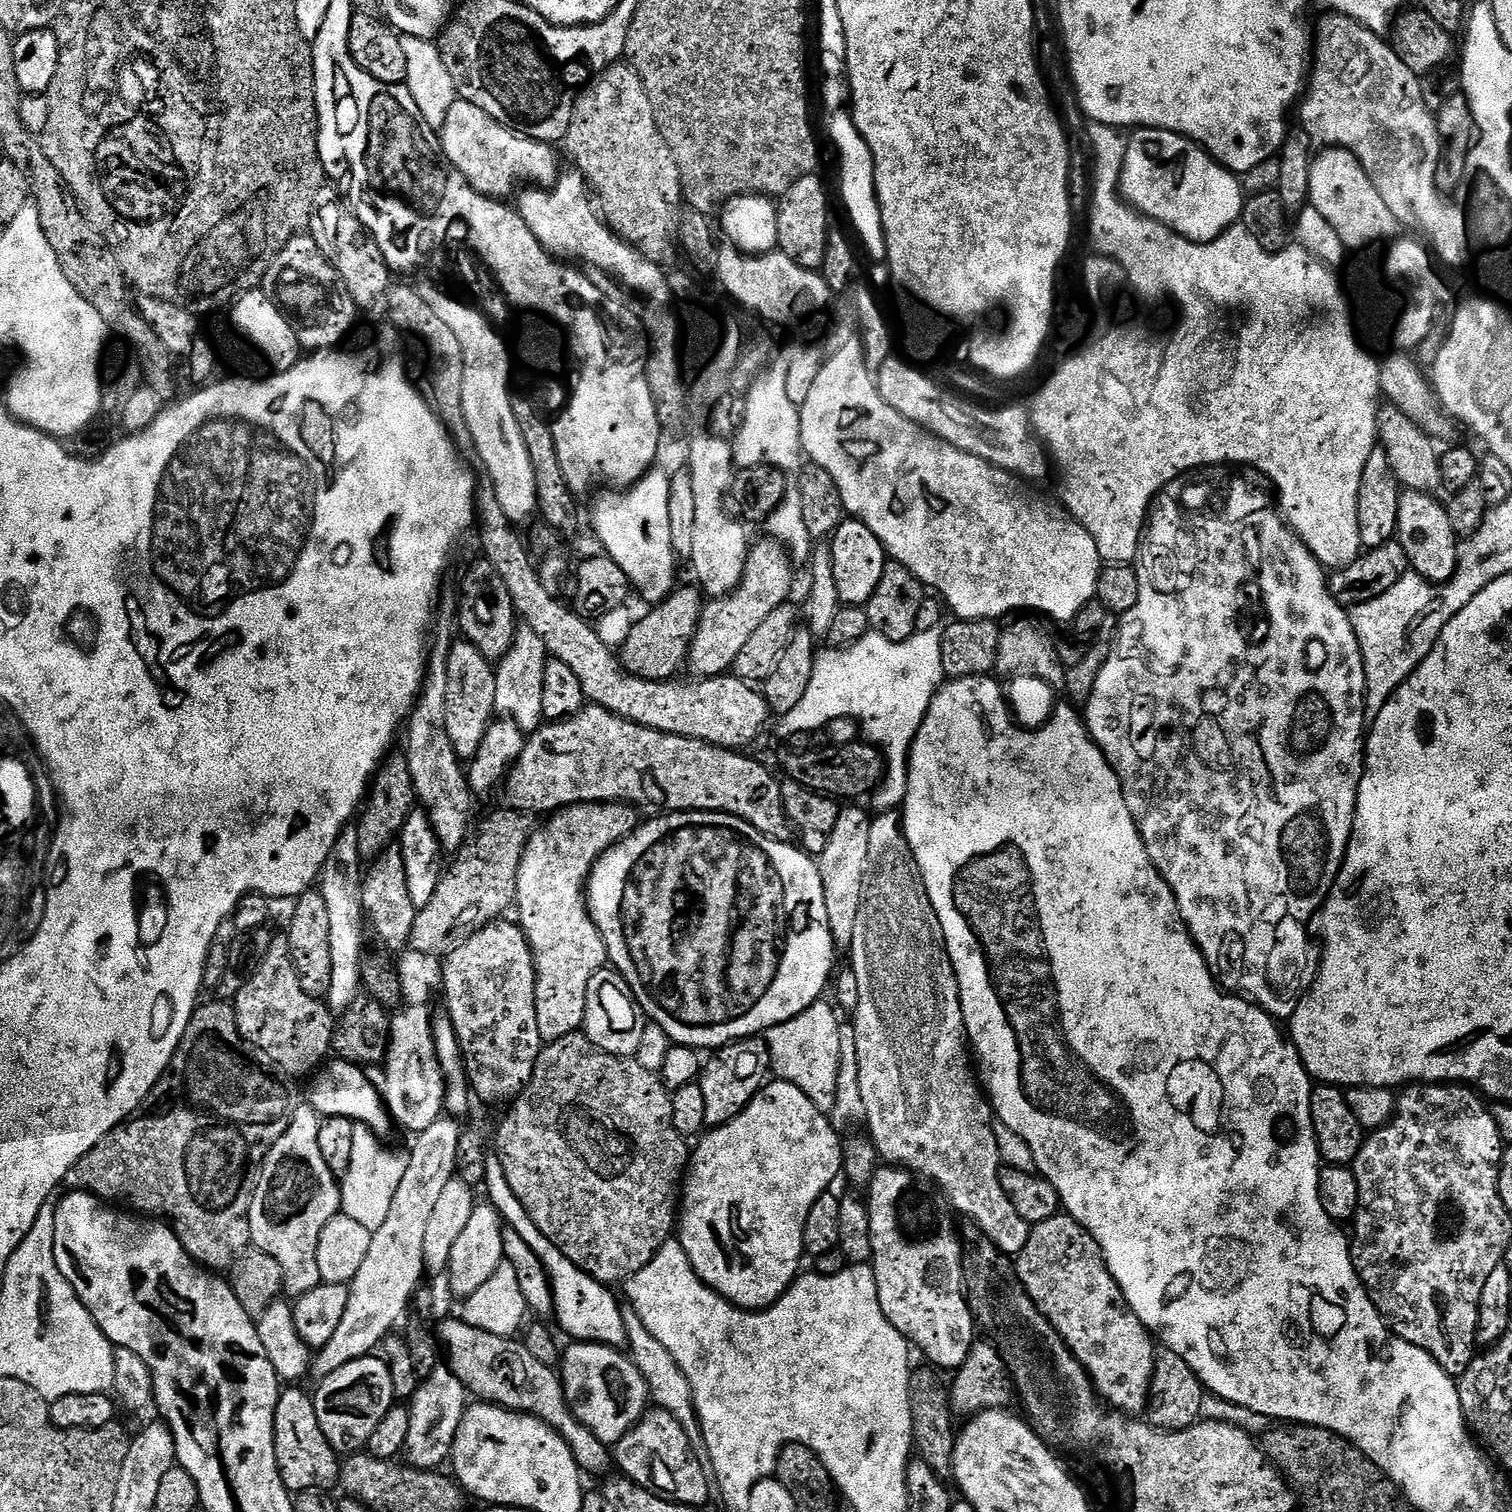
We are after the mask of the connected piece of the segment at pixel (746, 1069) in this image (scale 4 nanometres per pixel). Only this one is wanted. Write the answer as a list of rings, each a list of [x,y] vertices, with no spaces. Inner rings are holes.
[[[749,1038],[738,1040],[724,1045],[715,1053],[712,1061],[703,1065],[698,1081],[704,1101],[706,1101],[706,1125],[709,1129],[720,1128],[726,1122],[730,1122],[764,1087],[770,1076],[771,1054],[764,1038]]]

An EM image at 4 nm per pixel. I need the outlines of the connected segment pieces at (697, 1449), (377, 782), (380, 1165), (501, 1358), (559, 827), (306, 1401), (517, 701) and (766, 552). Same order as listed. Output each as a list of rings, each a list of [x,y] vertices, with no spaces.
[[[631,1306],[625,1307],[623,1313],[627,1338],[626,1352],[632,1365],[638,1370],[638,1374],[642,1374],[646,1382],[651,1403],[674,1414],[674,1419],[682,1426],[682,1430],[686,1430],[686,1438],[690,1438],[690,1446],[696,1455],[696,1461],[704,1469],[711,1469],[712,1463],[706,1450],[704,1431],[694,1406],[694,1394],[690,1390],[690,1382],[686,1382],[686,1374],[682,1374],[682,1366],[678,1366],[678,1362],[674,1362],[674,1354],[670,1354],[670,1350],[666,1350],[666,1346],[662,1346],[662,1342],[658,1342],[658,1338],[654,1338],[654,1334],[650,1334],[646,1326],[642,1326],[642,1318],[638,1318],[638,1314]]]
[[[389,755],[385,759],[380,766],[380,771],[371,781],[370,791],[366,796],[366,807],[359,813],[358,823],[355,825],[358,830],[358,854],[361,861],[364,862],[378,859],[387,848],[391,848],[397,843],[406,818],[418,804],[414,782],[410,778],[407,755],[396,755]]]
[[[363,1126],[354,1130],[354,1154],[350,1158],[350,1170],[343,1176],[340,1184],[340,1206],[343,1215],[354,1218],[361,1226],[373,1230],[382,1226],[389,1217],[394,1194],[401,1185],[406,1172],[405,1157],[395,1156],[388,1148],[383,1148],[381,1137]]]
[[[448,1318],[441,1324],[444,1325],[440,1328],[438,1344],[443,1355],[444,1352],[448,1355],[446,1367],[477,1401],[496,1404],[499,1408],[520,1412],[523,1416],[537,1416],[543,1424],[549,1424],[564,1439],[566,1446],[570,1446],[574,1462],[585,1477],[604,1478],[611,1473],[608,1471],[613,1471],[614,1456],[609,1445],[602,1443],[570,1410],[564,1393],[564,1381],[555,1367],[538,1362],[519,1339],[490,1334],[459,1318]]]
[[[623,802],[571,804],[569,808],[551,813],[545,819],[548,821],[533,831],[522,854],[522,862],[518,866],[514,912],[520,915],[520,929],[524,931],[532,957],[536,960],[538,1034],[544,1044],[553,1044],[566,1038],[566,1034],[574,1034],[583,1029],[586,1018],[586,990],[590,990],[590,978],[594,978],[594,974],[598,974],[609,963],[608,948],[588,912],[586,885],[598,858],[636,831],[636,815],[637,809]]]
[[[288,1386],[281,1391],[274,1414],[274,1446],[280,1477],[289,1493],[328,1490],[331,1484],[339,1481],[341,1457],[330,1446],[330,1442],[326,1442],[322,1426],[318,1426],[315,1399],[309,1393],[307,1396],[300,1386]]]
[[[527,626],[516,629],[512,649],[495,665],[494,702],[501,717],[512,720],[525,734],[531,734],[545,723],[542,710],[542,678],[546,678],[546,662],[550,658],[546,646],[534,630]]]
[[[771,538],[763,539],[749,547],[744,575],[735,590],[728,596],[712,598],[705,603],[686,661],[687,671],[692,671],[689,673],[693,677],[725,675],[735,665],[754,630],[758,630],[778,606],[789,603],[794,561],[783,544]]]

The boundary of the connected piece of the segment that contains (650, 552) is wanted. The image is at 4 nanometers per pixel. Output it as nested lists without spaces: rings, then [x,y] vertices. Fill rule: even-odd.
[[[649,470],[627,490],[615,491],[592,508],[592,528],[604,543],[603,551],[622,566],[622,574],[648,606],[659,605],[678,584],[678,557],[670,542],[670,476],[667,471],[656,471]]]

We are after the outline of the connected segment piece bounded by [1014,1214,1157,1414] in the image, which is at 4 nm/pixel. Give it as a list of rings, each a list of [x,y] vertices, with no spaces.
[[[1057,1214],[1054,1218],[1046,1218],[1046,1222],[1031,1225],[1026,1246],[1015,1257],[1014,1263],[1021,1286],[1036,1303],[1037,1310],[1052,1323],[1053,1328],[1059,1330],[1065,1346],[1092,1377],[1097,1393],[1113,1409],[1125,1414],[1143,1413],[1148,1406],[1148,1391],[1152,1385],[1157,1349],[1152,1348],[1153,1337],[1138,1314],[1130,1310],[1124,1291],[1110,1274],[1094,1237],[1073,1216]]]

